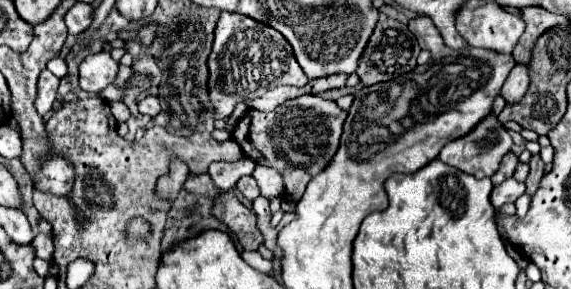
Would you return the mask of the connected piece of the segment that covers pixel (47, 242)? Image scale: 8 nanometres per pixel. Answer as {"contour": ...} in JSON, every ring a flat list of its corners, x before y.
{"contour":[[36,235,36,239,30,243,36,249,36,255,50,261,52,253,54,253,54,243,52,243,52,235]]}

